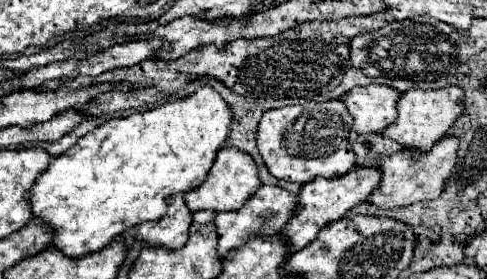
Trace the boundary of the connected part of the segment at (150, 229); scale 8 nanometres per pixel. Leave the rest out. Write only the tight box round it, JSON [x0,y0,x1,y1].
[135,194,193,250]

